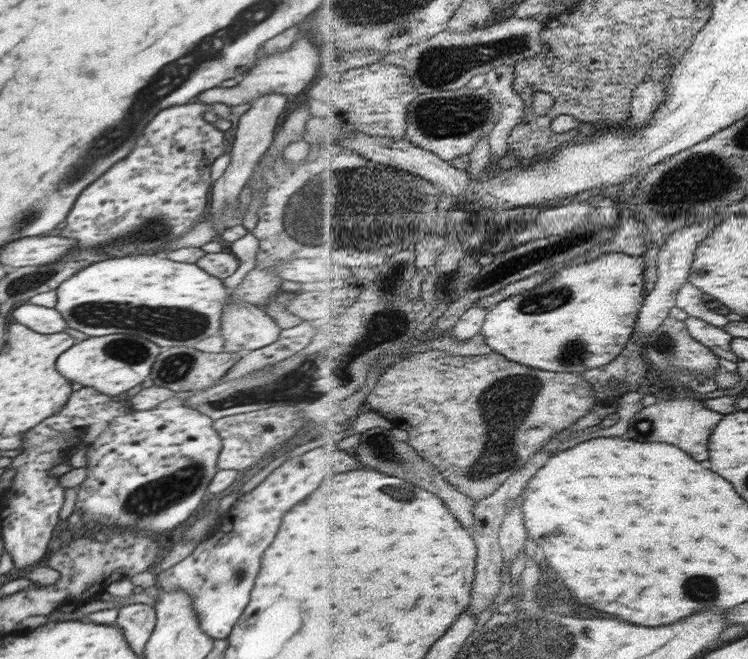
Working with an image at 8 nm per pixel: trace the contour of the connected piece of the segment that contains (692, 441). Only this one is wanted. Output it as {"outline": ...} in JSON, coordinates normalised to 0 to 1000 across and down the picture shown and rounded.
{"outline":[[[892,607],[861,618],[842,637],[842,662],[856,671],[896,671],[912,677],[917,686],[930,692],[930,698],[941,701],[949,698],[949,665],[957,646],[968,637],[968,628],[949,622],[941,608],[926,607]]]}

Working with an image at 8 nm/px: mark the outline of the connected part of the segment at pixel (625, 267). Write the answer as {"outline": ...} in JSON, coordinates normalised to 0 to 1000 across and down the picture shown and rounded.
{"outline":[[[836,382],[806,385],[794,395],[753,407],[745,416],[746,419],[738,422],[735,428],[729,428],[711,440],[683,449],[659,466],[651,467],[654,472],[646,505],[651,510],[651,517],[658,524],[658,528],[668,537],[676,537],[682,546],[741,564],[782,568],[785,563],[810,555],[821,545],[826,545],[838,531],[838,525],[852,504],[856,476],[865,458],[865,392]]]}

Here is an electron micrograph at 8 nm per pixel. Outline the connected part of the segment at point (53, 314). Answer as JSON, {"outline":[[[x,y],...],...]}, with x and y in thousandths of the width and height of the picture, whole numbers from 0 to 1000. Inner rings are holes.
{"outline":[[[39,458],[23,466],[16,478],[23,490],[53,507],[72,507],[91,496],[75,467],[63,467]]]}

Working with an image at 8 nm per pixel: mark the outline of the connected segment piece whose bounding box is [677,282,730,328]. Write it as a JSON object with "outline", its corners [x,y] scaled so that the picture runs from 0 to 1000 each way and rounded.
{"outline":[[[925,428],[916,431],[906,448],[905,464],[914,469],[922,481],[936,483],[956,492],[957,495],[971,498],[976,490],[973,480],[965,480],[963,473],[952,470],[949,464],[944,464],[941,458],[941,443],[928,434]]]}

